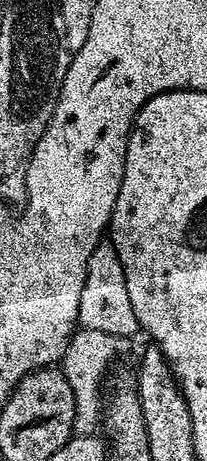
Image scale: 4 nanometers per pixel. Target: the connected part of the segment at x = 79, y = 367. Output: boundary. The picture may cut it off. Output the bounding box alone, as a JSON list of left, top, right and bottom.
[59,329,127,436]

